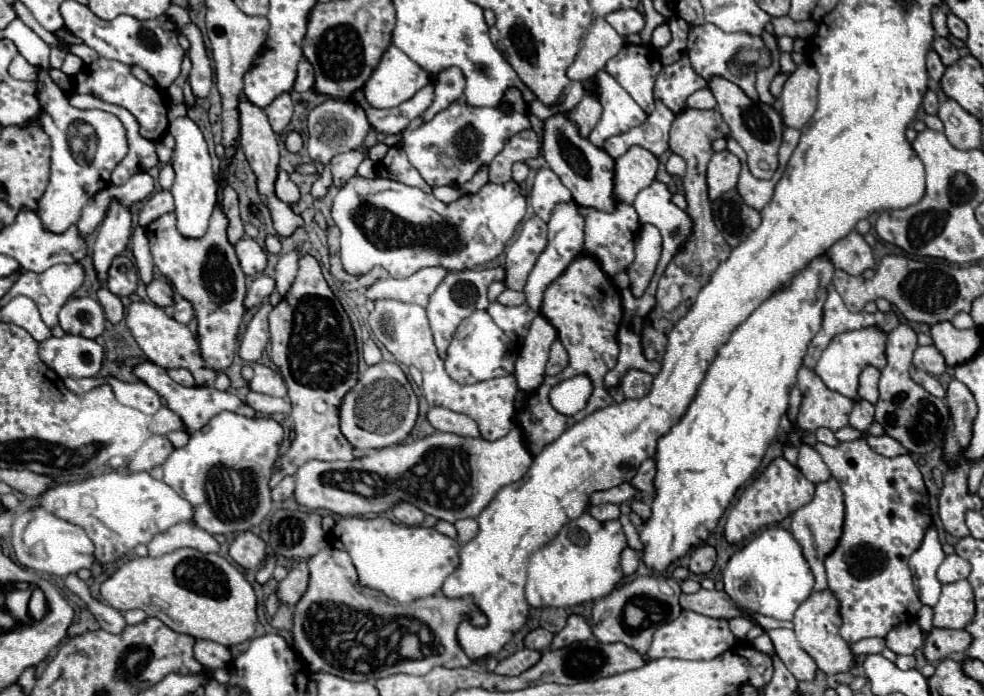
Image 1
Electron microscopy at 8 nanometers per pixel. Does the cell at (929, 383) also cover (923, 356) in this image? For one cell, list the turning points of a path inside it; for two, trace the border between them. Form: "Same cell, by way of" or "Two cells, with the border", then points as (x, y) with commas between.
Two cells, with the border (912, 365), (919, 368), (920, 371), (928, 372), (929, 374), (934, 375), (934, 377), (939, 377)

